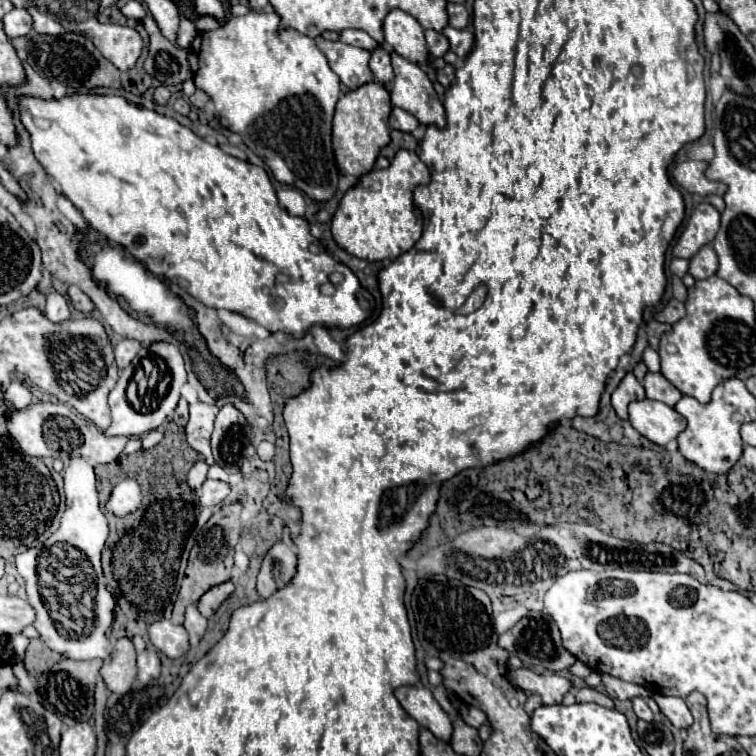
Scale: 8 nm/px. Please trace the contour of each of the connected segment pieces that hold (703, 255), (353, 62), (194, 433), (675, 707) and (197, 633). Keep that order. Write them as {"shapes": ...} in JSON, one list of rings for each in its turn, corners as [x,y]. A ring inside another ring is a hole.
{"shapes":[[[[707,244],[705,248],[701,248],[701,252],[697,256],[693,256],[689,260],[689,274],[695,278],[695,280],[705,280],[709,276],[713,276],[717,272],[717,254],[715,250]]],[[[321,36],[315,38],[315,42],[317,42],[319,50],[327,56],[331,70],[351,90],[373,80],[373,72],[369,70],[371,52],[367,52],[363,48],[349,46],[345,42],[331,42]]],[[[195,402],[189,406],[191,416],[189,422],[185,426],[185,434],[187,434],[187,442],[191,448],[195,448],[197,452],[201,452],[205,456],[205,462],[211,466],[213,464],[213,456],[211,456],[211,446],[209,446],[209,436],[213,432],[213,420],[219,412],[217,406],[209,406],[205,402]]],[[[655,694],[653,698],[655,698],[657,706],[661,708],[661,712],[671,720],[671,724],[675,728],[687,730],[693,724],[693,716],[691,716],[685,700],[673,698],[673,696],[663,696],[663,694]]],[[[191,604],[191,606],[187,606],[187,610],[185,610],[185,622],[183,622],[183,626],[185,626],[185,630],[189,632],[189,642],[191,642],[191,646],[195,646],[195,644],[199,644],[199,640],[201,640],[205,628],[207,628],[207,618],[201,616],[201,612],[197,610],[197,606]]]]}

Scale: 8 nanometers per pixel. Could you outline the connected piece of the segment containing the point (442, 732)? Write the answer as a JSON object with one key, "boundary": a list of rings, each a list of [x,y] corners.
{"boundary":[[[401,686],[395,692],[403,710],[419,722],[419,726],[431,730],[439,740],[449,742],[453,734],[453,722],[449,714],[437,704],[431,690],[425,686]]]}

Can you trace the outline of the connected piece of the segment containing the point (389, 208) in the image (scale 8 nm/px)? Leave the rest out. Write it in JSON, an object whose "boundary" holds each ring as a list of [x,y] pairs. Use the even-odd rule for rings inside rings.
{"boundary":[[[399,150],[385,170],[371,170],[343,196],[339,210],[333,218],[331,232],[335,242],[349,254],[363,260],[395,260],[403,252],[411,250],[421,238],[423,220],[411,212],[411,192],[431,182],[429,168],[411,150]]]}

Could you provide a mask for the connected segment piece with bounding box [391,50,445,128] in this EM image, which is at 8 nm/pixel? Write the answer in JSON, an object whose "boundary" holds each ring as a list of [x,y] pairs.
{"boundary":[[[391,50],[395,80],[391,84],[391,100],[393,106],[403,108],[413,114],[421,126],[437,126],[445,128],[445,110],[441,108],[441,100],[427,78],[427,74],[413,62],[401,58]]]}

